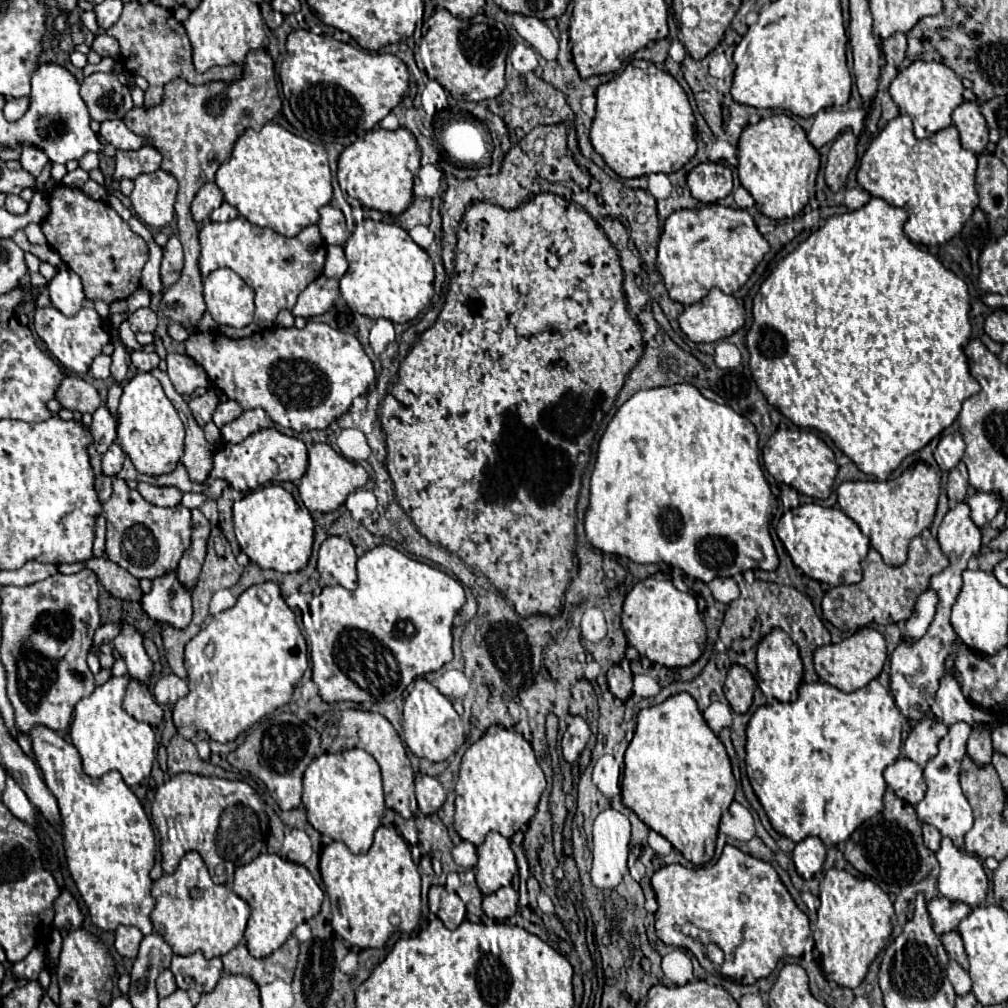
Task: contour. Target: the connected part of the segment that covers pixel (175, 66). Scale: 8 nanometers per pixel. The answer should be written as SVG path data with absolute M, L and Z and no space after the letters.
M138 1L126 3L122 9L122 15L114 27L106 31L108 35L116 37L120 41L120 61L132 75L142 75L150 87L144 93L144 109L156 107L164 99L164 85L174 81L176 77L188 81L190 85L206 85L212 81L238 81L242 77L240 65L228 65L228 67L212 67L206 73L198 73L192 65L192 47L188 41L188 35L184 27L174 19L172 11L154 5L152 1L146 5L140 5Z

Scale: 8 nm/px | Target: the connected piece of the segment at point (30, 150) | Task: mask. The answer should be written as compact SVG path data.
M26 145L26 147L22 147L20 163L22 163L22 169L24 169L24 171L28 171L28 173L34 175L34 177L38 177L40 171L46 167L48 159L46 159L46 155L44 155L42 149L36 149L36 147Z

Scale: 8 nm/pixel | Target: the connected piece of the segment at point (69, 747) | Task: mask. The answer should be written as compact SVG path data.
M36 727L30 733L30 741L44 781L58 799L66 861L88 905L90 919L104 931L114 931L118 925L134 925L144 935L150 935L150 911L154 909L150 869L154 865L156 839L138 797L128 789L118 771L110 771L100 779L88 777L82 771L78 749L58 733Z

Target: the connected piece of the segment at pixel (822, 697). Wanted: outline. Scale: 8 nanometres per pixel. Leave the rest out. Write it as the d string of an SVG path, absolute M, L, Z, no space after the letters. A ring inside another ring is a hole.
M818 681L802 683L794 703L774 701L758 707L746 733L746 773L772 827L794 843L816 835L824 845L838 845L846 841L860 823L882 811L882 797L886 791L882 773L900 757L902 715L888 689L878 681L870 681L866 687L852 693Z

